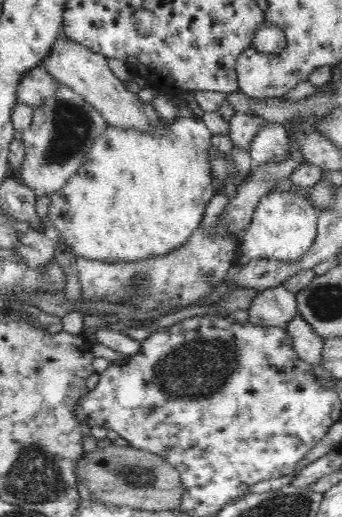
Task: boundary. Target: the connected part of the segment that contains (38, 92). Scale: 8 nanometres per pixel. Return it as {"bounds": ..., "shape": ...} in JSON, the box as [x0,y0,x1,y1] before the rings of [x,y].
{"bounds":[19,66,62,106],"shape":[[[42,66],[28,71],[22,79],[19,92],[19,103],[31,106],[40,105],[44,100],[55,96],[55,92],[62,85]]]}

